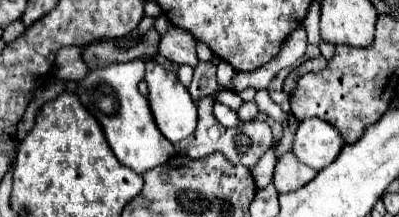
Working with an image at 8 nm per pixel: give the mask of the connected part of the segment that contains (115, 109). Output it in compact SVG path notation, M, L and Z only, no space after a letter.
M128 61L128 63L112 63L108 67L96 67L86 73L82 81L78 81L78 99L82 105L98 119L106 141L110 143L114 155L118 161L136 173L146 173L148 169L154 169L158 165L164 165L172 153L174 147L170 141L158 133L158 127L154 125L148 99L138 91L138 83L144 79L144 61Z

